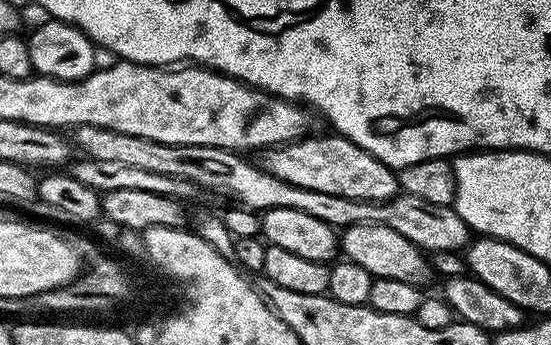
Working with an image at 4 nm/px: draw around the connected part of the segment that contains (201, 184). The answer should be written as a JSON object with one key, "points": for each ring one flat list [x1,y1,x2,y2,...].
{"points":[[82,126,75,129,74,144,89,160,98,162,122,162,122,166,135,166,150,170,150,174,166,174,174,178,189,180,197,189,209,188,224,196,233,196,237,205,253,210,269,208,289,208,302,210,302,214,314,214,331,228,343,230,355,224,385,224,390,230,398,230,402,238,410,238,414,246,425,253,455,252,467,249,470,230,466,222,452,206,434,206,423,198,397,194,392,200,382,204,371,204,350,198,338,198,338,194,322,194,322,190,306,190,302,186,290,186,274,174,266,174,251,159,230,148,215,148,201,144,163,144,150,138,138,138,134,134,118,134,116,130,106,130,98,126]]}

